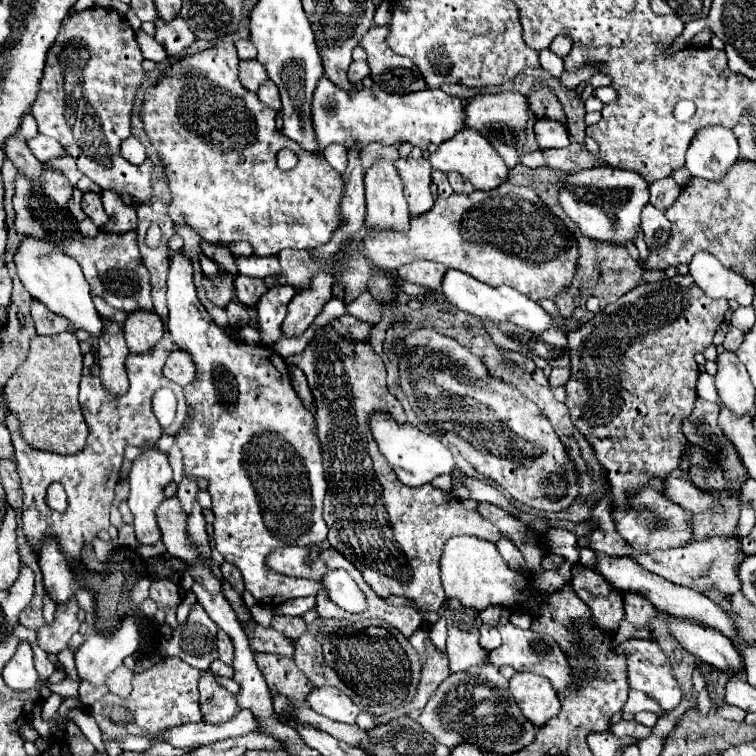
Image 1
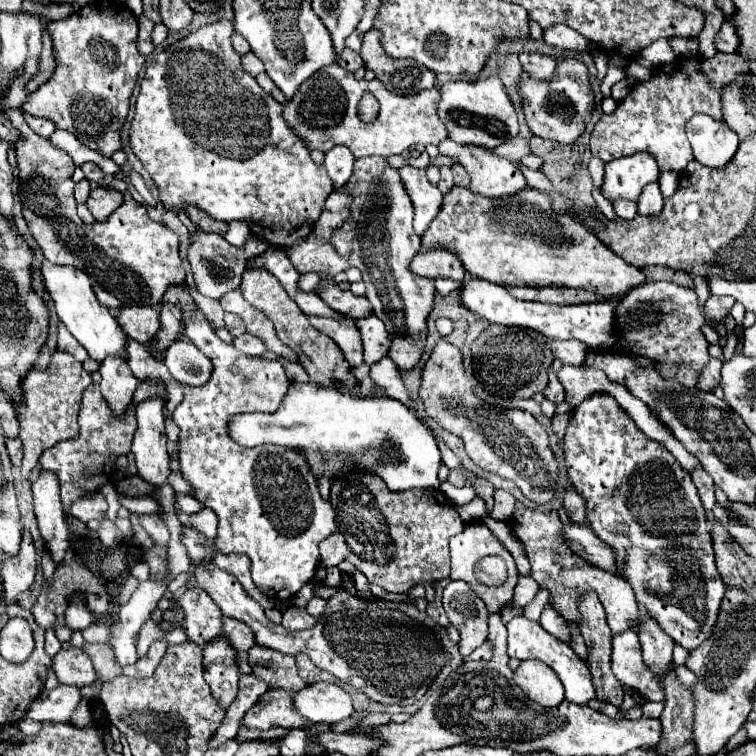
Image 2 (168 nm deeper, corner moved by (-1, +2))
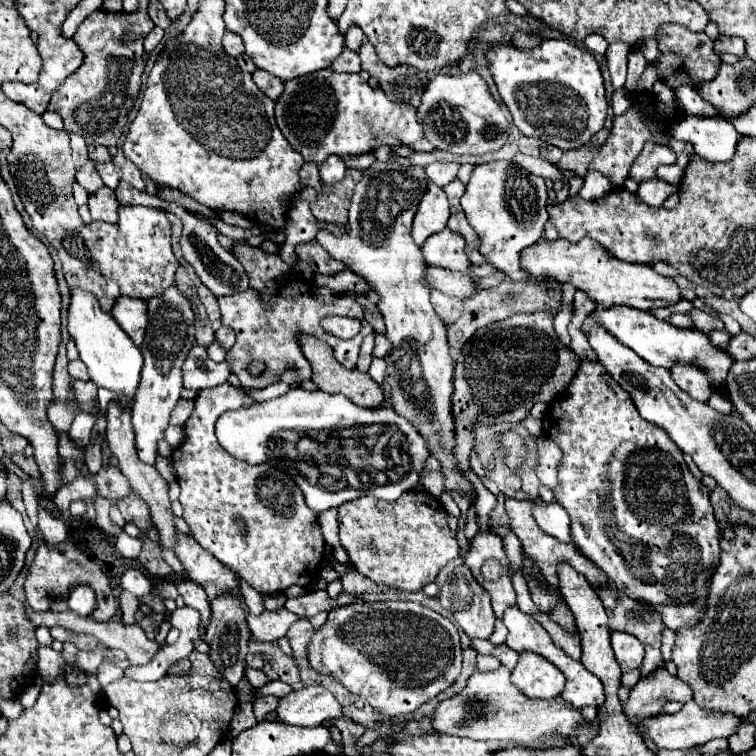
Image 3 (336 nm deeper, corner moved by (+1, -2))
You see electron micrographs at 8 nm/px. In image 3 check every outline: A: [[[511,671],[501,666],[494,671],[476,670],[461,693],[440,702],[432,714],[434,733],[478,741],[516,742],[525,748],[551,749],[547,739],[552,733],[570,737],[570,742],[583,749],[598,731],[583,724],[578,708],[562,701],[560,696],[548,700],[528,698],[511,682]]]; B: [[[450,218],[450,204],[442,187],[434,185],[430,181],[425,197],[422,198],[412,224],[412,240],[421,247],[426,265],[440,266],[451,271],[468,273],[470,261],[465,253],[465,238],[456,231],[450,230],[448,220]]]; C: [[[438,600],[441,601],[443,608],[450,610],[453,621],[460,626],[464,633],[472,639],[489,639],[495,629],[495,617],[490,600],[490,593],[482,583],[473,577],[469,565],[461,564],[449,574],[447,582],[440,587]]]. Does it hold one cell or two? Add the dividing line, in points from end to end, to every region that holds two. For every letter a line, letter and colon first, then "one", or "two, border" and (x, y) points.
A: one
B: two, border (446, 227), (435, 231), (422, 244), (422, 247)
C: one

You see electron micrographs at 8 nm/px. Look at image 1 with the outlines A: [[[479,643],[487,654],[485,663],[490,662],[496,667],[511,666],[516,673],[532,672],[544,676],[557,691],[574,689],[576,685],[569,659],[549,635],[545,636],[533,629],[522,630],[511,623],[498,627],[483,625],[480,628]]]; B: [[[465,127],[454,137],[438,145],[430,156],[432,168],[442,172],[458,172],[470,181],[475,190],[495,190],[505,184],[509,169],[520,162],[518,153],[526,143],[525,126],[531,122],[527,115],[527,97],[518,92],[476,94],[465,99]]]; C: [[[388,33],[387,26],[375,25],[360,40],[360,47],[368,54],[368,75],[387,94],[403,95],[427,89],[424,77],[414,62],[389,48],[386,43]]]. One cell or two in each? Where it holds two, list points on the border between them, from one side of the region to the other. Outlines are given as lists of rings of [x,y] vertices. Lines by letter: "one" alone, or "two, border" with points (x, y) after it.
A: two, border (497, 627), (496, 629), (500, 634), (500, 644), (488, 655), (489, 661)
B: two, border (464, 127), (477, 131), (509, 168)
C: one

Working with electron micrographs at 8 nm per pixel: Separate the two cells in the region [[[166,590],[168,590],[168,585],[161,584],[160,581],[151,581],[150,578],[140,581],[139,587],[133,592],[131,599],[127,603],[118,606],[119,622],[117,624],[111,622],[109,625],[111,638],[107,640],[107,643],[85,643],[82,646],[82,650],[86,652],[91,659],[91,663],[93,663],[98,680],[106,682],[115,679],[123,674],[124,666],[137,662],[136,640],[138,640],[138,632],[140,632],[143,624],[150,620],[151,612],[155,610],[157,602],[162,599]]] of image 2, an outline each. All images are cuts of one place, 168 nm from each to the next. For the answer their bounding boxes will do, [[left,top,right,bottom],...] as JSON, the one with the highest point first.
[[106,578,168,667],[82,643,123,682]]

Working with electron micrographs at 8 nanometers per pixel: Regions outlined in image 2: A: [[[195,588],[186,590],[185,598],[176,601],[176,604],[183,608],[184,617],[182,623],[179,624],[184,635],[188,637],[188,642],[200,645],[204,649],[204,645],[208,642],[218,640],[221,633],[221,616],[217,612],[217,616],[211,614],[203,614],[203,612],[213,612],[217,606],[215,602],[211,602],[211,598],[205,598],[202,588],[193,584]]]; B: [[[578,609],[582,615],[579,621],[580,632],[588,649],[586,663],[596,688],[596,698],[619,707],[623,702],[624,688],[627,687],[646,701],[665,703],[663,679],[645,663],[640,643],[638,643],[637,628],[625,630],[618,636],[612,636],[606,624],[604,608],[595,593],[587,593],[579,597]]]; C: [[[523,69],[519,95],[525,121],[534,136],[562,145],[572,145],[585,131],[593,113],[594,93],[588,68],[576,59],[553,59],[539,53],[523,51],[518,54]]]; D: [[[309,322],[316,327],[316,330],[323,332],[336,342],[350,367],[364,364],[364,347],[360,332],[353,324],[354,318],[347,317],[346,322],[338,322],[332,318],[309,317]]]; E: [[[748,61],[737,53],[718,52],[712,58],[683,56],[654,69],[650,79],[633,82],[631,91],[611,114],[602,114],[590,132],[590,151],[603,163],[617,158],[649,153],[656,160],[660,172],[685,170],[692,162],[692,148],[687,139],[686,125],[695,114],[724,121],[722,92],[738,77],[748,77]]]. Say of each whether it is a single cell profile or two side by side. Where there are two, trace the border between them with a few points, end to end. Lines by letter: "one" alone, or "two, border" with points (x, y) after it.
A: one
B: two, border (614, 636), (611, 639), (609, 665), (612, 674), (625, 687)
C: two, border (557, 60), (553, 75), (549, 80), (537, 80), (524, 73)
D: one
E: one

